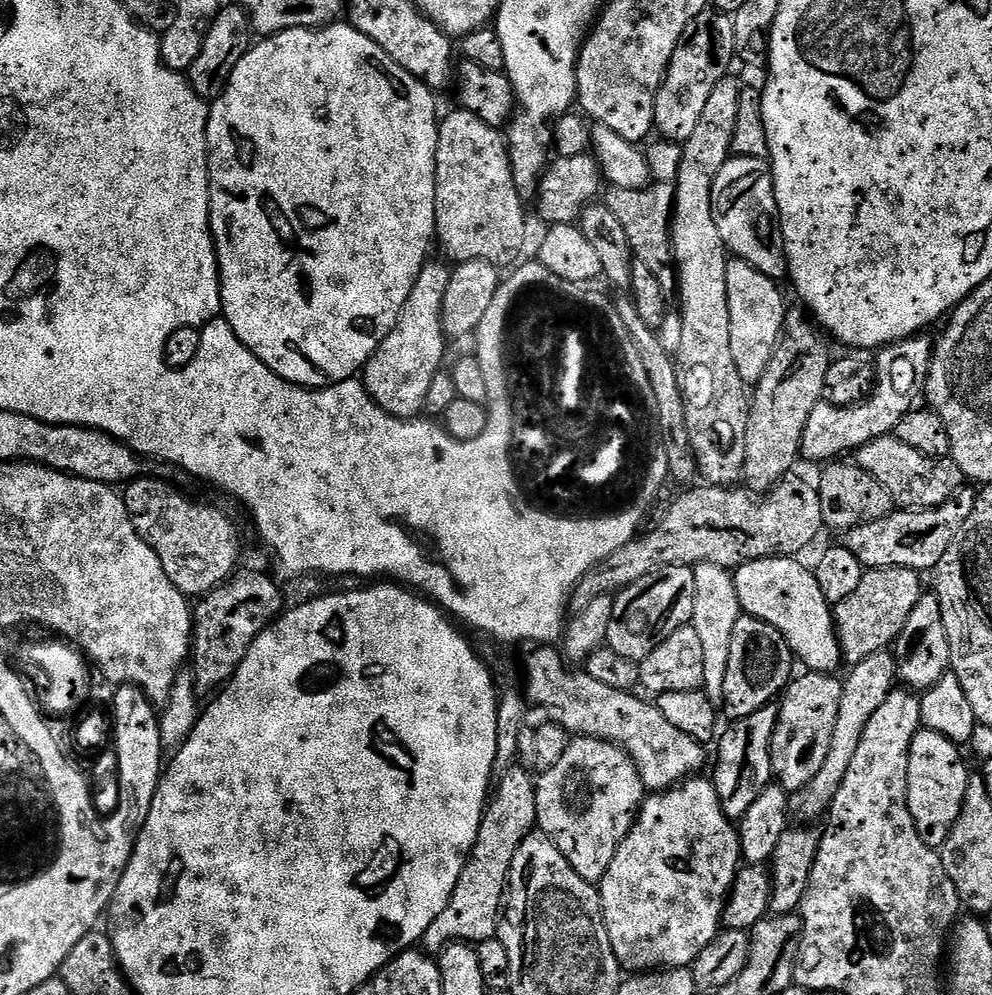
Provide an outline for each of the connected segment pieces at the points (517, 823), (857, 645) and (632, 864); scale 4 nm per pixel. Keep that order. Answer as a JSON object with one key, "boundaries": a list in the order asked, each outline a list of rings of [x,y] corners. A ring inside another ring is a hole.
{"boundaries":[[[[516,766],[499,777],[491,793],[490,803],[484,809],[476,844],[468,855],[468,865],[458,878],[458,886],[454,886],[454,894],[446,910],[442,910],[442,914],[430,922],[430,930],[426,930],[422,941],[423,951],[439,954],[448,944],[467,942],[479,946],[487,940],[497,939],[514,854],[538,824],[536,780],[530,773]]],[[[869,568],[854,594],[835,605],[834,619],[842,645],[843,655],[849,665],[870,658],[870,654],[891,649],[902,634],[910,612],[918,606],[922,595],[921,573],[909,568]]],[[[689,778],[666,792],[657,792],[645,799],[640,805],[635,824],[618,846],[618,854],[614,854],[614,862],[610,862],[610,870],[606,870],[606,874],[598,885],[606,930],[610,934],[610,946],[614,946],[614,954],[625,973],[639,974],[661,969],[687,968],[695,962],[698,954],[702,954],[702,950],[706,950],[706,946],[710,946],[717,932],[721,931],[724,904],[728,901],[729,892],[732,891],[732,883],[736,881],[736,873],[742,867],[740,833],[737,825],[724,813],[723,802],[719,798],[715,783],[711,779],[696,779],[700,778]]]]}

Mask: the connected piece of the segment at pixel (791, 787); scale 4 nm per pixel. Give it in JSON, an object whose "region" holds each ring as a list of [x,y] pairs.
{"region":[[[811,670],[805,673],[805,676],[797,675],[784,689],[772,739],[772,774],[789,793],[810,786],[818,770],[822,770],[822,762],[826,762],[826,754],[830,754],[834,722],[838,722],[838,706],[842,706],[844,693],[839,675]]]}

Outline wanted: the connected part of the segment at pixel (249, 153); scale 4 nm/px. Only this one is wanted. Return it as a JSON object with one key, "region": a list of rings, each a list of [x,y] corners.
{"region":[[[337,22],[322,28],[291,28],[285,32],[275,32],[272,36],[257,39],[245,54],[233,73],[229,82],[219,97],[211,101],[208,109],[208,197],[210,198],[210,226],[212,227],[212,240],[216,243],[216,261],[220,267],[220,306],[222,316],[233,327],[234,334],[248,347],[254,355],[274,374],[292,384],[299,384],[301,388],[322,388],[330,384],[337,384],[343,380],[353,379],[368,363],[368,359],[378,350],[378,346],[394,330],[402,310],[406,306],[406,298],[410,298],[410,290],[414,290],[414,282],[424,265],[429,263],[428,247],[434,244],[436,234],[436,155],[440,145],[441,117],[436,116],[436,100],[433,89],[427,84],[414,78],[378,42],[366,38],[351,23]]]}

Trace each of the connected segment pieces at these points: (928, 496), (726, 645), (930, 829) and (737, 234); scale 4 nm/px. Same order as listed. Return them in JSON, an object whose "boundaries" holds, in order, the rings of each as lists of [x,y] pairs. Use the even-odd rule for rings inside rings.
{"boundaries":[[[[895,434],[874,438],[874,442],[866,442],[866,446],[856,449],[854,460],[878,478],[884,484],[884,489],[892,495],[893,501],[904,510],[937,508],[951,500],[966,484],[966,477],[955,460],[927,456],[914,450],[914,446],[906,446],[906,442],[899,440]]],[[[697,564],[694,568],[694,614],[690,627],[698,630],[702,652],[706,654],[706,674],[703,691],[712,700],[719,701],[724,694],[726,670],[730,666],[730,646],[734,626],[740,620],[742,609],[736,593],[736,581],[729,569],[717,564]]],[[[921,727],[914,742],[910,742],[908,809],[918,834],[922,834],[922,842],[937,850],[943,848],[952,827],[958,822],[966,798],[970,771],[960,752],[963,752],[961,745],[925,727]]],[[[749,156],[728,159],[722,170],[718,170],[718,178],[714,178],[712,205],[718,234],[722,234],[722,242],[733,257],[750,262],[750,266],[777,282],[789,275],[788,256],[784,253],[784,231],[780,229],[780,211],[767,159]]]]}

